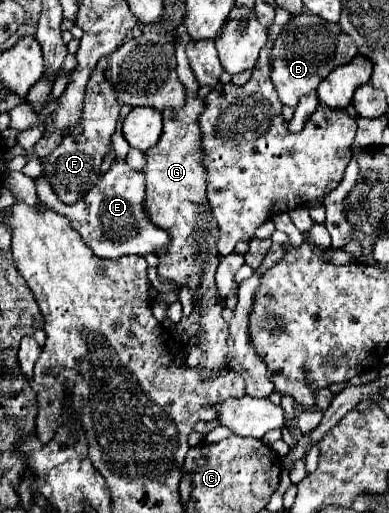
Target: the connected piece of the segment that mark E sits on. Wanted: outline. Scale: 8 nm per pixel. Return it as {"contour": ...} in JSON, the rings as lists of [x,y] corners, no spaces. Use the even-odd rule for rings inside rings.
{"contour":[[[117,160],[107,174],[101,176],[101,180],[75,204],[61,204],[61,200],[51,190],[51,184],[45,178],[35,178],[39,202],[43,202],[49,210],[57,214],[65,214],[71,226],[79,232],[79,236],[89,244],[89,248],[99,258],[121,258],[127,254],[143,256],[147,252],[155,252],[161,246],[169,244],[169,234],[161,228],[155,228],[145,210],[143,210],[143,198],[145,198],[145,176],[131,166],[127,166],[123,160]]]}

